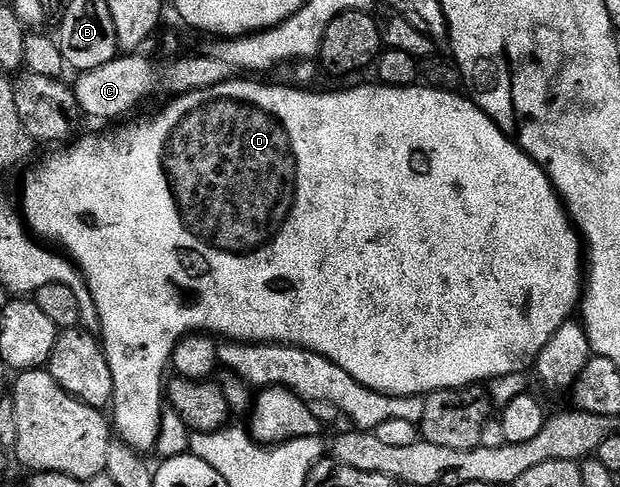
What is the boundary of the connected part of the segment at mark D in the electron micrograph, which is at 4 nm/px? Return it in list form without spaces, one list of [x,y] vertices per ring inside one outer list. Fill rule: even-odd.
[[[231,79],[231,80],[228,80],[228,81],[225,81],[225,82],[224,82],[224,83],[220,83],[220,84],[219,84],[219,85],[217,85],[217,86],[216,86],[216,87],[208,87],[208,88],[207,88],[207,89],[201,89],[201,90],[200,90],[200,91],[192,91],[192,92],[191,92],[191,93],[183,93],[183,94],[181,94],[181,95],[178,95],[178,96],[175,96],[175,97],[174,97],[174,98],[173,98],[173,100],[171,100],[171,101],[174,101],[174,102],[172,102],[172,103],[171,103],[171,105],[170,105],[170,106],[168,106],[168,107],[167,107],[167,109],[162,109],[162,110],[160,110],[160,111],[159,111],[159,113],[158,113],[158,114],[156,114],[156,115],[155,115],[155,117],[150,117],[150,118],[148,118],[148,119],[147,119],[147,121],[138,121],[138,122],[136,122],[136,123],[135,123],[135,125],[130,125],[130,126],[128,126],[128,127],[127,127],[127,129],[122,129],[122,130],[120,130],[120,131],[119,131],[119,133],[118,133],[118,134],[116,134],[116,135],[115,135],[115,137],[102,137],[102,138],[98,138],[98,137],[86,137],[86,138],[84,138],[84,137],[85,137],[85,136],[83,136],[83,137],[82,137],[82,138],[81,138],[81,139],[78,139],[78,140],[75,140],[75,141],[74,141],[74,142],[73,142],[73,144],[71,144],[71,145],[70,145],[70,146],[69,146],[69,147],[62,147],[62,148],[59,148],[59,149],[58,149],[58,150],[57,150],[57,151],[54,151],[54,152],[51,152],[51,153],[54,153],[54,154],[52,154],[52,155],[51,155],[51,157],[46,157],[46,158],[44,158],[44,159],[43,159],[43,161],[42,161],[42,162],[40,162],[40,163],[39,163],[39,165],[38,165],[38,166],[36,166],[36,167],[35,167],[35,169],[34,169],[34,173],[30,173],[30,174],[28,174],[28,175],[27,175],[27,177],[26,177],[26,182],[24,182],[24,183],[23,183],[23,185],[22,185],[22,205],[21,205],[21,201],[20,201],[20,212],[21,212],[21,215],[22,215],[22,220],[23,220],[23,222],[24,222],[24,224],[25,224],[25,226],[26,226],[26,228],[27,228],[27,230],[29,230],[29,232],[30,232],[30,233],[31,233],[31,234],[33,234],[33,236],[34,236],[34,237],[35,237],[35,238],[38,238],[38,239],[41,239],[41,240],[42,240],[42,241],[43,241],[43,242],[46,242],[46,243],[49,243],[49,244],[50,244],[50,245],[51,245],[51,246],[54,246],[54,247],[57,247],[57,248],[58,248],[58,249],[59,249],[59,250],[61,250],[61,252],[62,252],[62,253],[63,253],[63,254],[65,254],[65,256],[67,256],[67,257],[69,257],[69,258],[70,258],[70,260],[71,260],[71,261],[73,261],[73,262],[74,262],[74,264],[75,264],[75,265],[77,265],[77,266],[78,266],[78,272],[79,272],[79,273],[81,273],[81,275],[82,275],[82,277],[83,277],[83,279],[85,279],[85,280],[86,280],[86,286],[87,286],[87,287],[88,287],[88,291],[92,291],[92,299],[93,299],[93,300],[94,300],[94,302],[95,302],[95,303],[96,303],[96,307],[97,307],[97,308],[98,308],[98,314],[99,314],[99,315],[100,315],[100,323],[101,323],[101,324],[102,324],[102,331],[101,331],[101,334],[100,334],[100,340],[101,340],[101,342],[102,342],[102,347],[103,347],[103,349],[105,349],[105,350],[106,350],[106,358],[107,358],[107,359],[108,359],[108,367],[112,367],[112,383],[113,383],[113,384],[114,384],[114,399],[113,399],[113,402],[112,402],[112,410],[113,410],[113,409],[114,409],[114,413],[113,413],[113,412],[112,412],[112,429],[113,429],[113,432],[114,432],[114,433],[115,433],[115,434],[117,434],[117,436],[118,436],[118,433],[119,433],[119,435],[120,435],[120,436],[122,436],[122,437],[119,437],[119,438],[120,438],[120,441],[121,441],[121,444],[123,444],[123,445],[125,445],[125,446],[126,446],[126,448],[127,448],[127,449],[129,449],[129,450],[131,450],[131,451],[133,451],[133,452],[134,452],[134,453],[135,453],[135,454],[138,454],[138,455],[143,455],[143,454],[142,454],[142,453],[146,453],[146,452],[148,452],[148,451],[149,451],[149,449],[150,449],[150,452],[151,452],[151,450],[153,450],[153,449],[154,449],[154,448],[155,448],[155,446],[157,446],[157,443],[158,443],[158,432],[159,432],[159,431],[160,431],[160,427],[161,427],[161,426],[162,426],[162,414],[163,414],[163,412],[164,412],[164,380],[163,380],[163,381],[162,381],[162,376],[164,376],[164,375],[165,375],[165,373],[168,373],[168,366],[169,366],[169,363],[170,363],[170,356],[171,356],[171,355],[172,355],[172,351],[173,351],[173,350],[174,350],[174,348],[175,348],[175,347],[177,347],[177,345],[178,345],[178,344],[180,344],[180,342],[182,342],[182,341],[183,341],[183,340],[184,340],[184,339],[185,339],[185,337],[188,337],[188,336],[191,336],[191,335],[202,335],[202,334],[206,334],[206,335],[213,335],[213,336],[214,336],[214,337],[215,337],[215,338],[218,338],[218,339],[225,339],[225,340],[226,340],[226,341],[227,341],[227,342],[244,342],[244,341],[253,341],[253,342],[255,342],[255,343],[261,343],[261,344],[263,344],[263,345],[299,345],[299,347],[300,347],[300,348],[302,348],[302,349],[307,349],[307,350],[308,350],[308,351],[312,351],[312,352],[313,352],[313,353],[319,353],[319,354],[320,354],[320,355],[324,355],[324,356],[325,356],[325,357],[326,357],[326,358],[327,358],[327,359],[328,359],[328,360],[330,360],[330,361],[331,361],[331,362],[332,362],[332,363],[336,363],[336,367],[344,367],[344,371],[348,371],[348,375],[352,375],[352,379],[356,379],[356,383],[360,383],[360,384],[361,384],[361,385],[363,385],[363,386],[364,386],[364,387],[368,387],[368,388],[369,388],[369,389],[371,389],[371,390],[372,390],[372,391],[376,391],[376,392],[377,392],[377,393],[387,393],[387,395],[388,395],[388,396],[389,396],[389,397],[420,397],[420,396],[423,396],[423,395],[429,395],[429,394],[431,394],[431,393],[435,393],[435,392],[436,392],[436,391],[440,391],[440,390],[441,390],[441,389],[463,389],[463,387],[465,387],[465,385],[477,385],[477,384],[479,384],[479,383],[487,383],[487,382],[486,382],[486,381],[490,381],[490,380],[492,380],[492,379],[493,379],[493,377],[510,377],[510,376],[512,376],[512,375],[513,375],[513,373],[518,373],[518,372],[520,372],[520,371],[521,371],[521,369],[526,369],[526,368],[528,368],[528,367],[529,367],[529,365],[530,365],[530,368],[531,368],[531,366],[533,366],[533,365],[534,365],[534,364],[535,364],[535,362],[537,362],[537,359],[538,359],[538,356],[539,356],[539,355],[540,355],[540,351],[544,351],[544,347],[545,347],[545,346],[547,346],[547,344],[548,344],[548,339],[552,339],[552,335],[556,335],[556,331],[560,331],[560,327],[561,327],[561,326],[562,326],[562,324],[563,324],[563,323],[564,323],[564,322],[566,322],[566,321],[568,321],[568,320],[571,320],[571,318],[573,318],[573,317],[574,317],[574,316],[575,316],[575,313],[576,313],[576,310],[577,310],[577,309],[578,309],[578,308],[579,308],[579,305],[580,305],[580,298],[581,298],[581,296],[582,296],[582,294],[583,294],[583,292],[584,292],[584,245],[583,245],[583,242],[582,242],[582,241],[581,241],[581,240],[580,240],[580,234],[579,234],[579,232],[578,232],[578,230],[577,230],[577,229],[575,229],[575,228],[574,228],[574,222],[573,222],[573,221],[571,221],[571,220],[570,220],[570,214],[569,214],[569,213],[567,213],[567,211],[566,211],[566,207],[565,207],[565,205],[563,205],[563,204],[562,204],[562,198],[561,198],[561,197],[559,197],[559,195],[558,195],[558,192],[557,192],[557,191],[556,191],[556,190],[555,190],[555,189],[554,189],[554,184],[552,184],[552,182],[550,182],[550,177],[549,177],[549,176],[548,176],[548,175],[547,175],[547,173],[546,173],[546,171],[545,171],[545,169],[543,169],[543,168],[542,168],[542,166],[540,166],[540,165],[537,165],[537,163],[536,163],[536,162],[535,162],[535,161],[534,161],[534,160],[533,160],[533,159],[531,159],[531,157],[530,157],[530,156],[528,156],[528,154],[526,154],[526,152],[524,152],[524,151],[523,151],[523,150],[522,150],[522,149],[521,149],[521,148],[520,148],[520,146],[518,146],[518,144],[517,144],[517,143],[515,143],[515,142],[514,142],[514,141],[511,141],[511,140],[510,140],[510,138],[509,138],[509,137],[506,137],[506,136],[505,136],[505,135],[504,135],[504,131],[500,131],[500,127],[499,127],[499,126],[498,126],[498,125],[497,125],[497,123],[496,123],[496,122],[494,122],[494,121],[493,121],[493,119],[491,119],[491,117],[489,117],[489,115],[488,115],[488,114],[487,114],[487,113],[486,113],[486,112],[484,112],[484,111],[483,111],[483,110],[482,110],[482,108],[481,108],[481,107],[480,107],[480,106],[478,106],[478,105],[475,105],[475,104],[474,104],[474,102],[473,102],[473,101],[471,101],[471,100],[470,100],[470,98],[469,98],[469,96],[466,96],[466,95],[459,95],[459,94],[458,94],[458,93],[457,93],[457,92],[453,92],[453,93],[445,93],[445,92],[444,92],[444,90],[442,90],[442,89],[431,89],[431,88],[429,88],[429,87],[423,87],[423,86],[422,86],[422,85],[421,85],[421,84],[417,84],[417,85],[409,85],[409,86],[408,86],[408,88],[406,88],[406,89],[401,89],[401,88],[400,88],[400,87],[392,87],[392,86],[391,86],[391,85],[384,85],[384,84],[381,84],[381,83],[373,83],[373,84],[374,84],[374,85],[358,85],[358,86],[356,86],[356,87],[355,87],[355,89],[342,89],[342,90],[340,90],[340,91],[339,91],[339,93],[310,93],[310,92],[314,92],[314,91],[311,91],[311,90],[310,90],[310,89],[309,89],[309,88],[306,88],[306,87],[291,87],[291,86],[290,86],[290,85],[289,85],[289,84],[287,84],[287,85],[288,85],[288,86],[286,86],[286,85],[261,85],[261,83],[260,83],[260,82],[258,82],[258,81],[261,81],[261,80],[258,80],[258,79]]]

